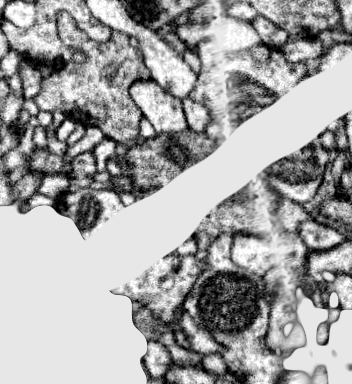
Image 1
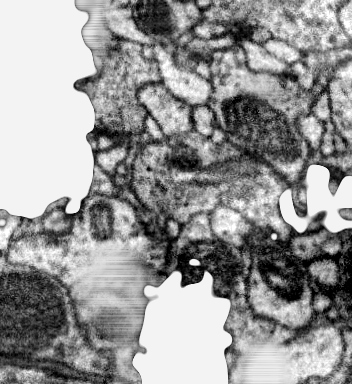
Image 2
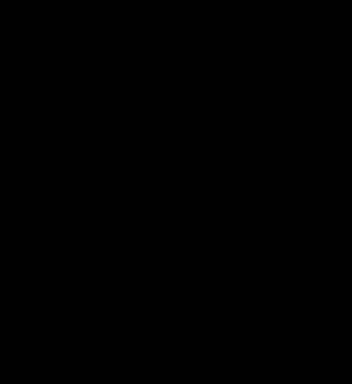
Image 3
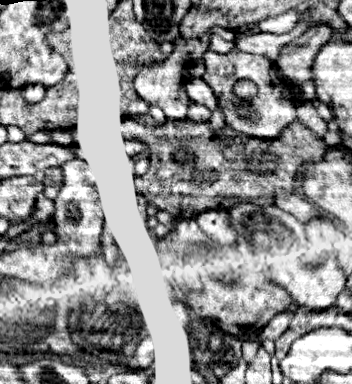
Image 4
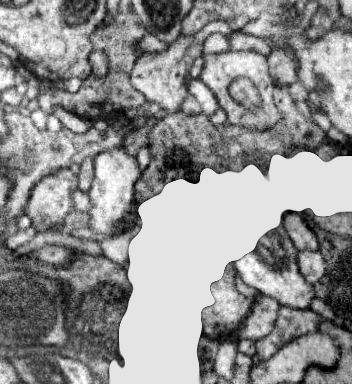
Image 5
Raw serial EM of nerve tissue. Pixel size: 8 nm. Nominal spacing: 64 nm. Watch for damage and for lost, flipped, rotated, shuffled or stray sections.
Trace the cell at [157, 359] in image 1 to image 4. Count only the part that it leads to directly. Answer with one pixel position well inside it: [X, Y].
[147, 353]

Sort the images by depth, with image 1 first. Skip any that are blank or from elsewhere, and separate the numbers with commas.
1, 2, 4, 5

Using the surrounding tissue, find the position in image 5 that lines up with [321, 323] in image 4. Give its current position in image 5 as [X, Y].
[304, 327]

